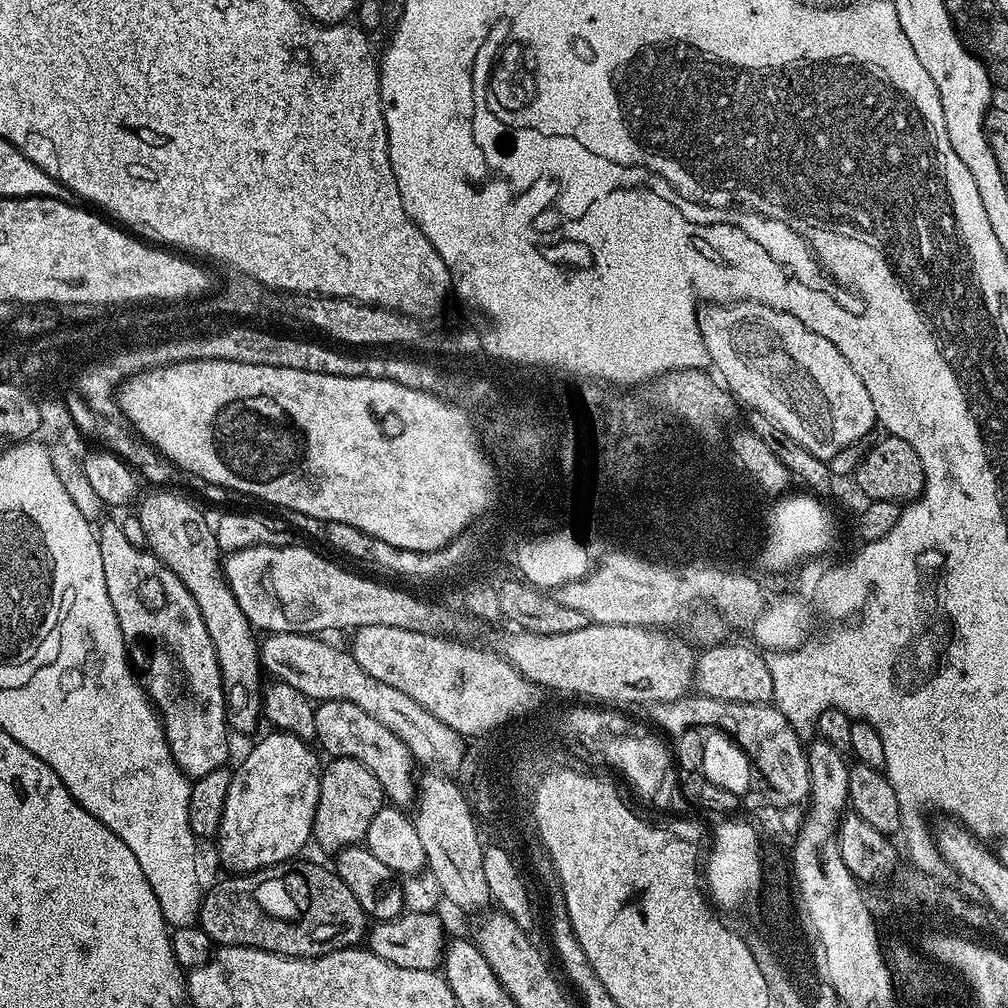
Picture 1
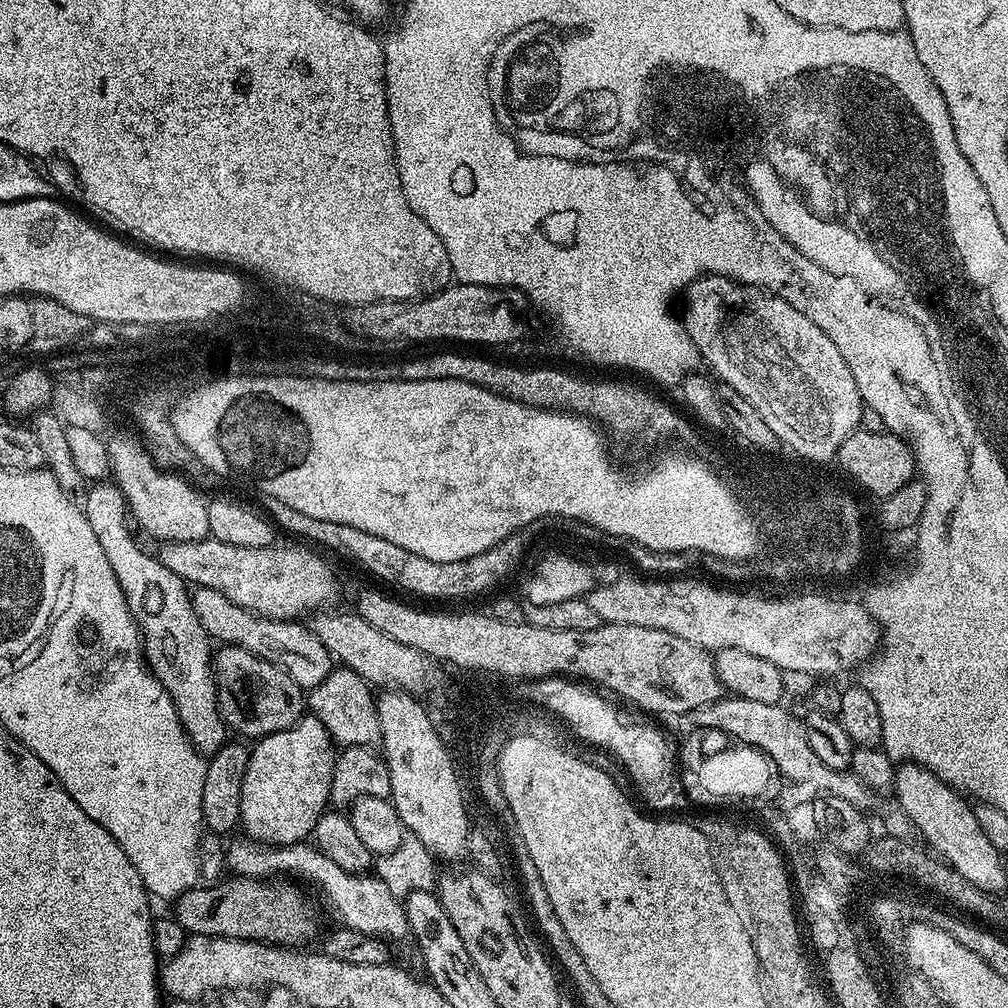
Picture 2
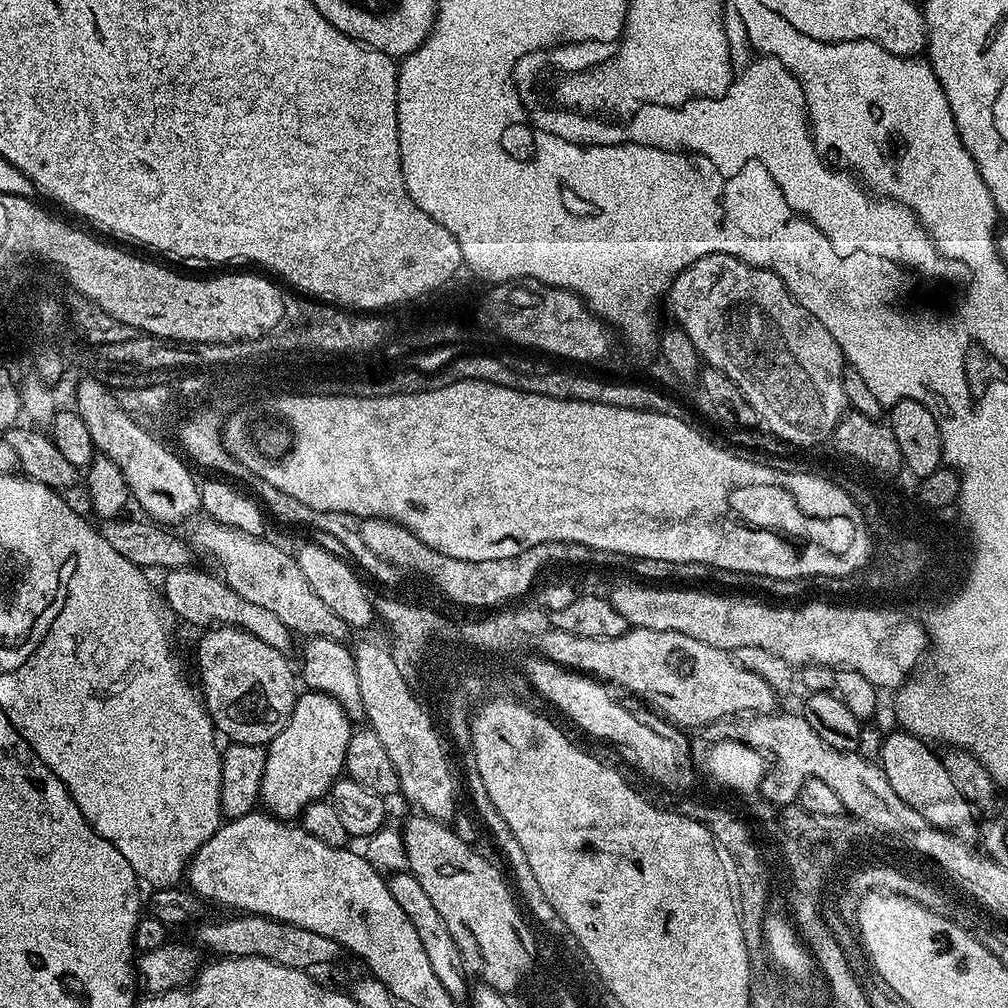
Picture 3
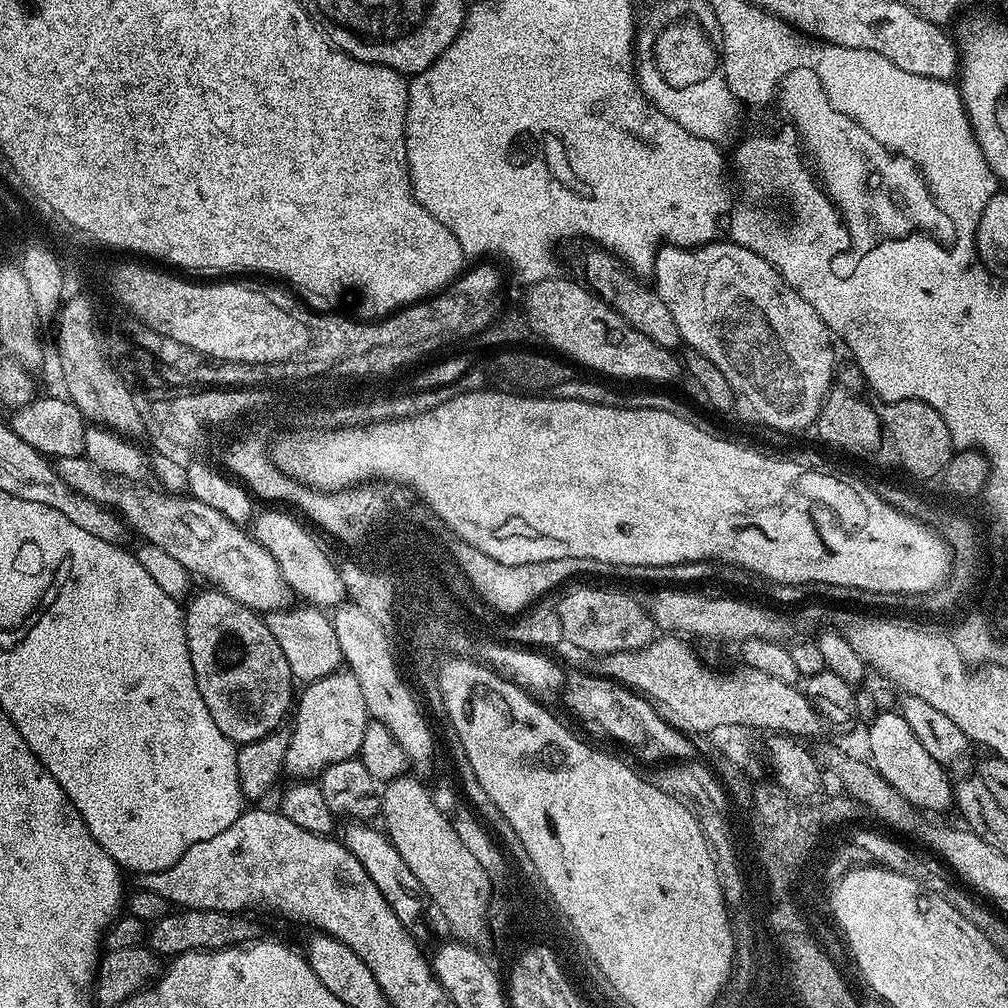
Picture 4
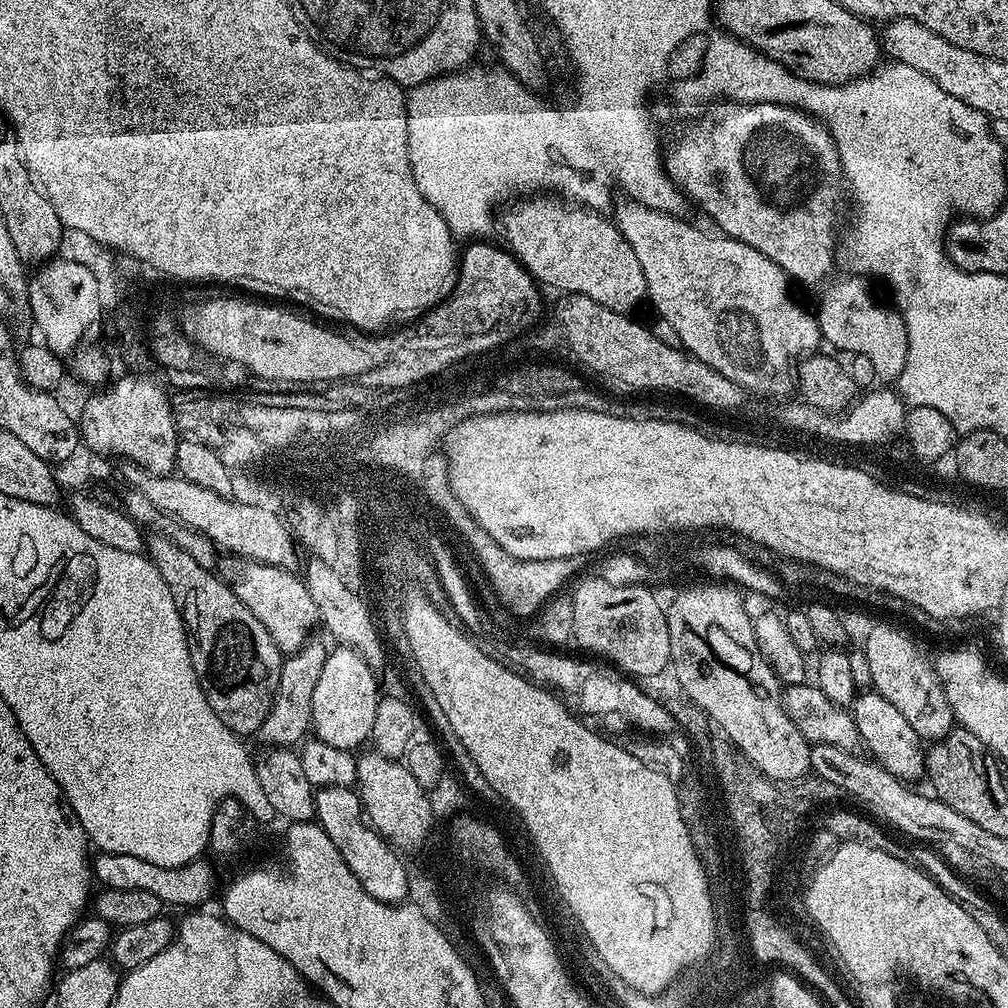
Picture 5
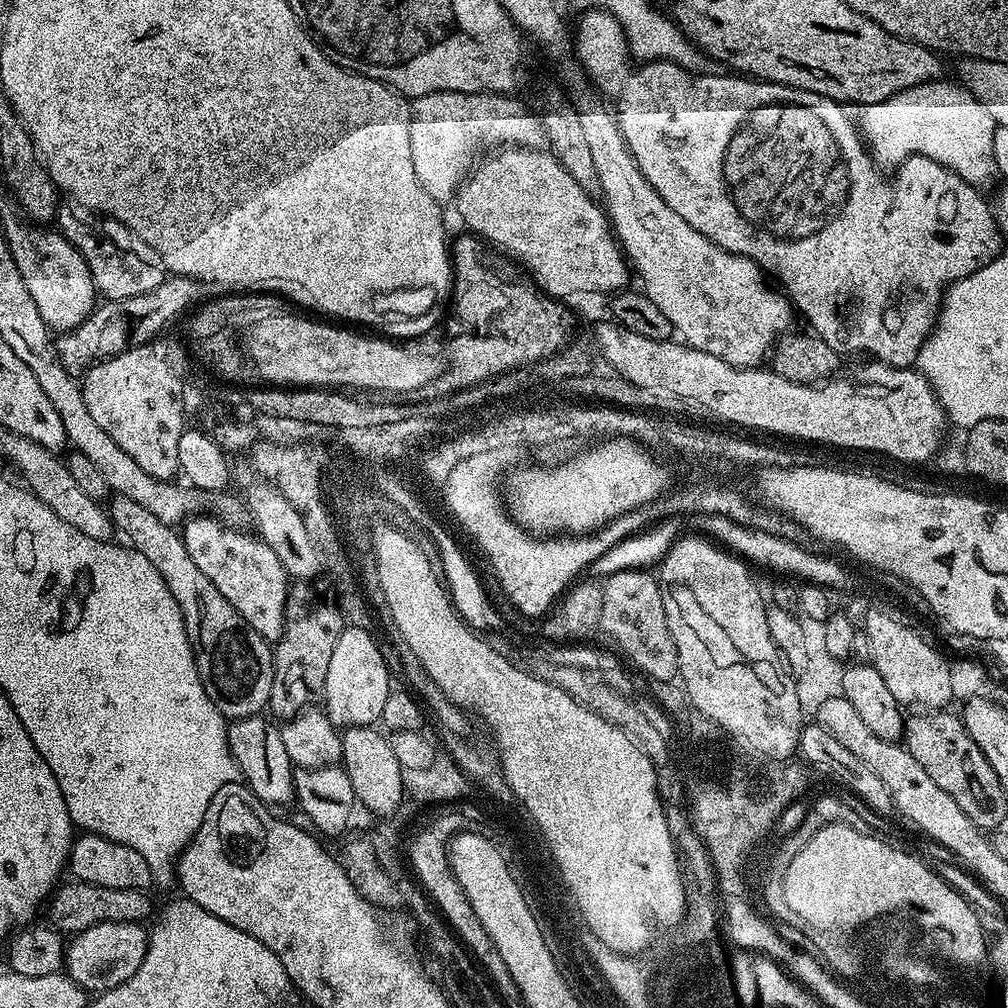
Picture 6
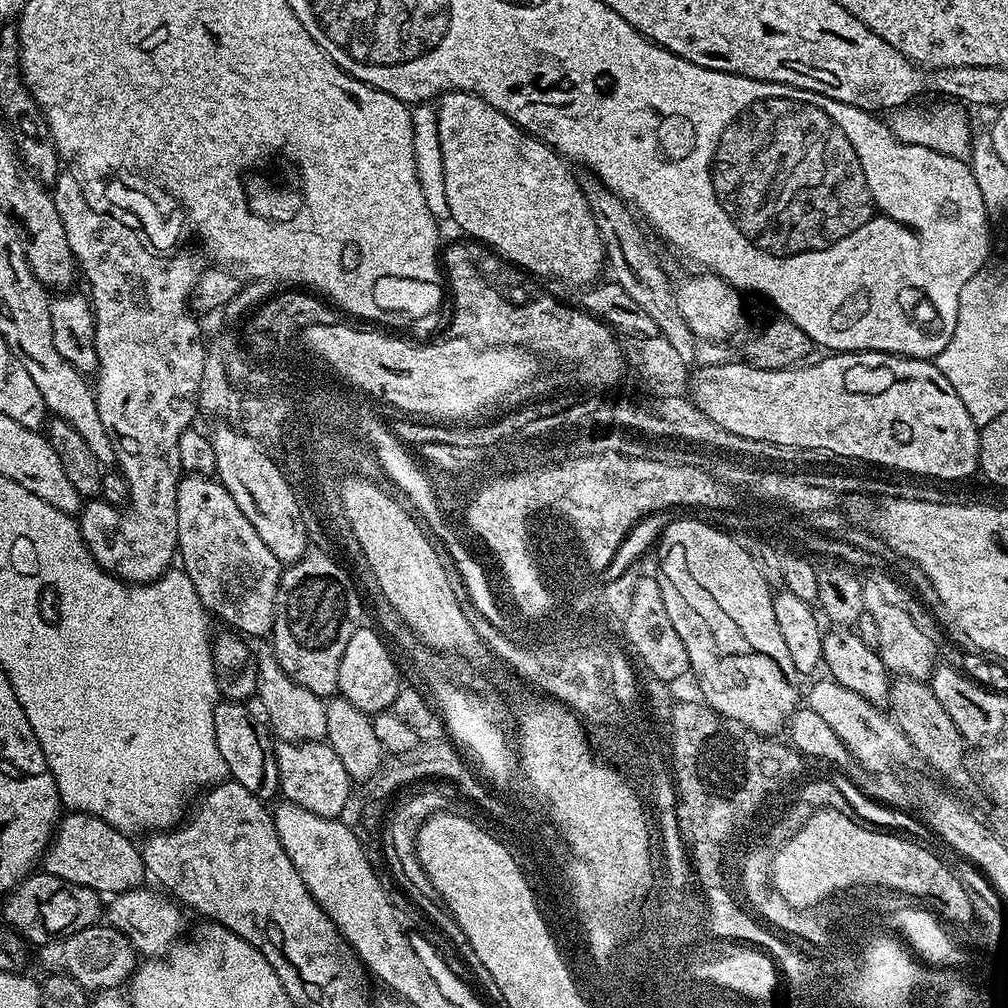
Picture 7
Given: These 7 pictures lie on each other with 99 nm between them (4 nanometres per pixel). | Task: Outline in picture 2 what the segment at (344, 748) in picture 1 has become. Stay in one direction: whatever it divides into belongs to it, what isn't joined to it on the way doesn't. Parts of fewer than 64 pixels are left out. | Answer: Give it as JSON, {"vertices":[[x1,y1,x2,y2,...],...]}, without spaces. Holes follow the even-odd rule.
{"vertices":[[333,670,318,687,307,693,306,708,318,718,318,722,322,722,322,726,326,726,337,745,344,748,376,746,381,743,382,737,376,709,377,697,374,692,372,696,371,691,373,689,368,681,363,680,357,672]]}

